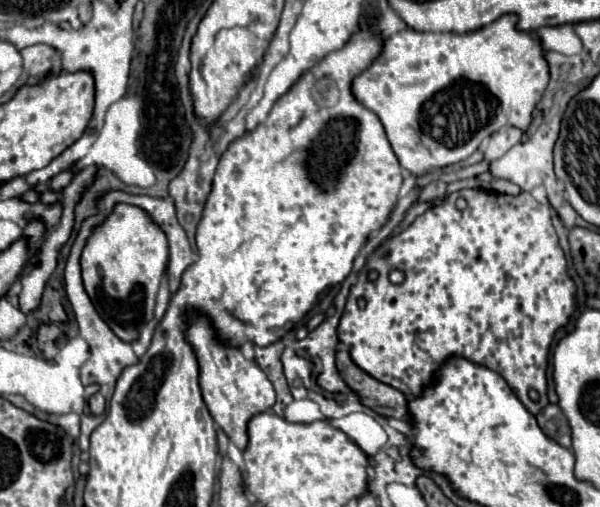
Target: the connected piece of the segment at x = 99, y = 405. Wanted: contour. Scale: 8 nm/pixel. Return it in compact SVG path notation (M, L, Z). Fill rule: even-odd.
M98 391L98 393L94 393L92 397L90 397L90 409L92 409L92 413L94 415L102 415L104 413L104 409L106 409L106 399L104 399L104 395Z

